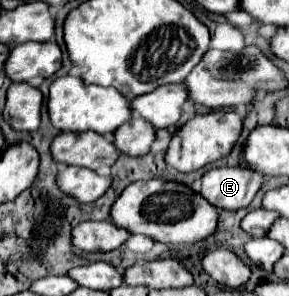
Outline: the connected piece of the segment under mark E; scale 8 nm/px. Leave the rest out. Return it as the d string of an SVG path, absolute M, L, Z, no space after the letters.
M213 167L201 177L199 195L217 209L247 207L263 183L263 175L241 167Z

